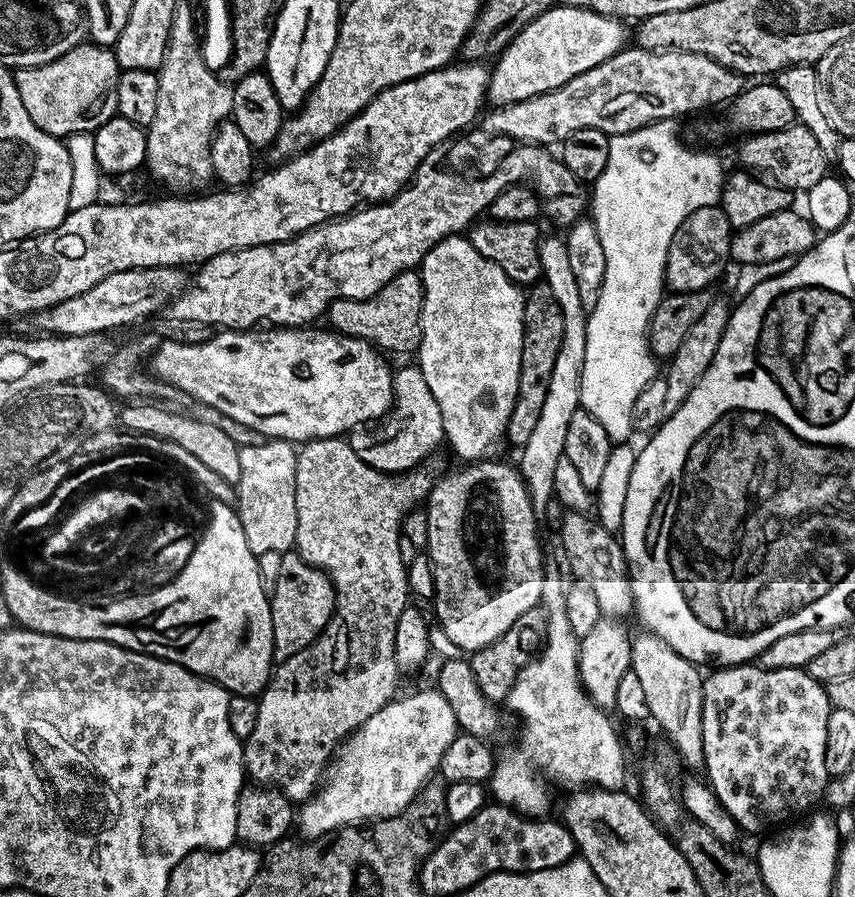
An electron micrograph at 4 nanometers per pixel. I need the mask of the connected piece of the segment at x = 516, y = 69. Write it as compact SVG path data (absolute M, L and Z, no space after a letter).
M553 6L538 14L504 47L494 60L488 78L487 103L503 106L553 92L566 82L586 74L625 47L624 28L615 16L603 16L591 8Z

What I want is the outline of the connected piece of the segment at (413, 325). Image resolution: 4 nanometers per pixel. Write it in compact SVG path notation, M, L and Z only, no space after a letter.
M419 271L399 272L382 290L375 292L368 300L342 298L334 300L326 313L327 327L342 336L367 340L377 349L388 352L415 353L420 346L420 315L424 305L424 283Z

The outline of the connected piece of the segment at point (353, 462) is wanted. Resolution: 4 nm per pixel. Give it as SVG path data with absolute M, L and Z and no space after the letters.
M344 438L310 440L297 451L294 502L298 510L298 530L296 531L294 548L307 564L313 564L314 567L321 568L330 578L330 582L336 591L336 605L332 611L330 622L320 631L320 637L310 646L298 650L298 654L279 661L275 665L272 675L268 678L268 685L265 686L263 692L258 697L260 701L260 705L258 706L258 722L254 725L254 731L250 733L250 738L243 741L244 770L251 779L252 776L256 779L253 781L257 785L274 788L293 802L307 800L309 796L315 793L318 785L321 783L326 771L326 765L333 759L336 749L340 747L340 741L347 740L357 728L364 725L366 718L378 714L378 710L382 710L382 706L389 704L397 695L396 627L398 626L398 618L402 618L404 609L409 607L410 604L406 556L400 553L400 544L402 545L401 524L408 512L415 509L421 502L427 501L436 481L447 471L448 466L446 466L445 460L440 455L441 453L438 452L433 453L428 458L422 460L415 468L405 471L403 474L389 474L387 471L374 469L366 462L360 461L358 454L351 448L349 441Z

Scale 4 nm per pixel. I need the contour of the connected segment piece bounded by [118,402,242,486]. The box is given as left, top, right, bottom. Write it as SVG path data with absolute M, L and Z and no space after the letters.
M136 402L128 407L132 406L133 408L128 408L125 412L123 409L118 416L119 423L127 431L150 434L174 442L182 446L182 450L190 450L190 454L194 454L198 462L210 466L210 470L214 470L218 478L233 486L239 484L242 474L241 447L234 442L234 439L219 430L218 426L206 425L204 421L196 421L192 416L179 416L173 410L156 402Z

